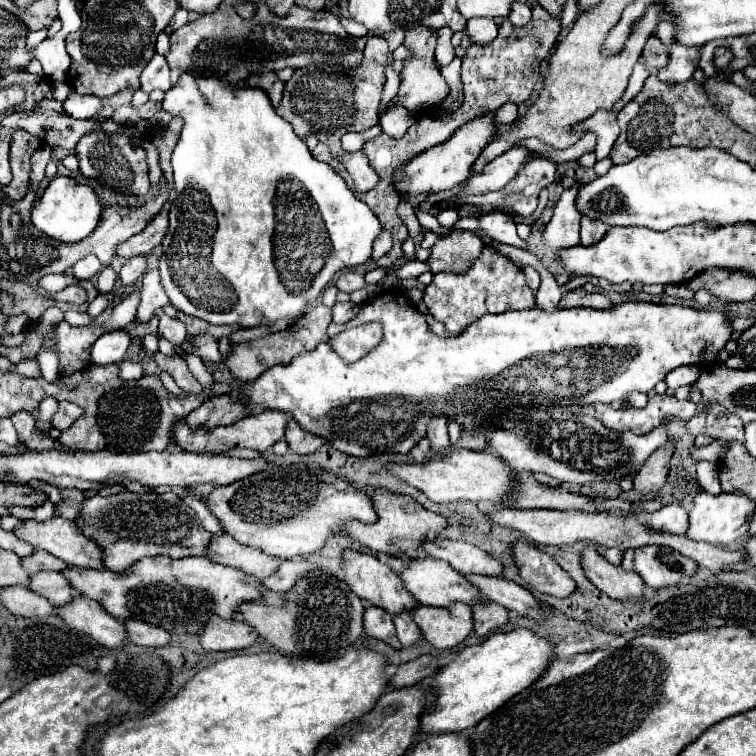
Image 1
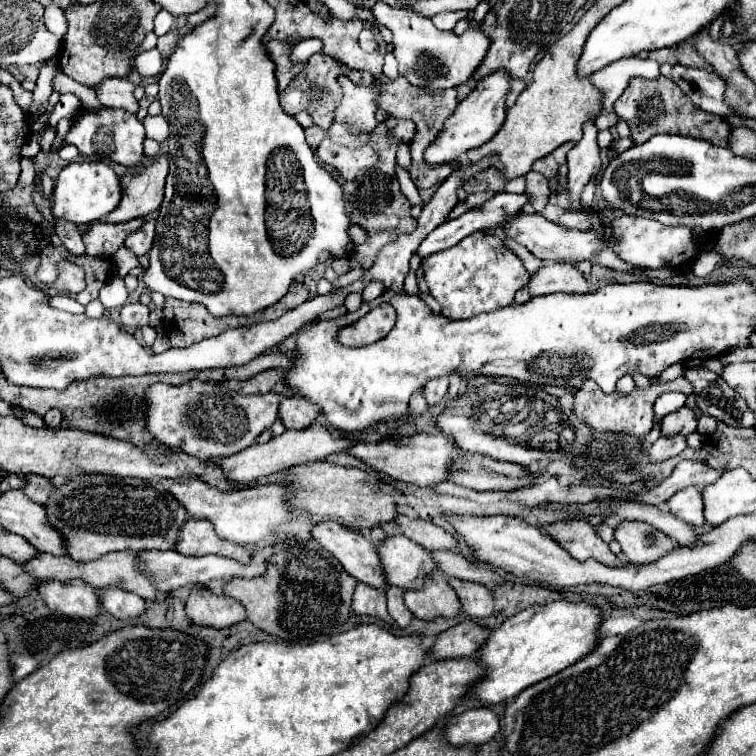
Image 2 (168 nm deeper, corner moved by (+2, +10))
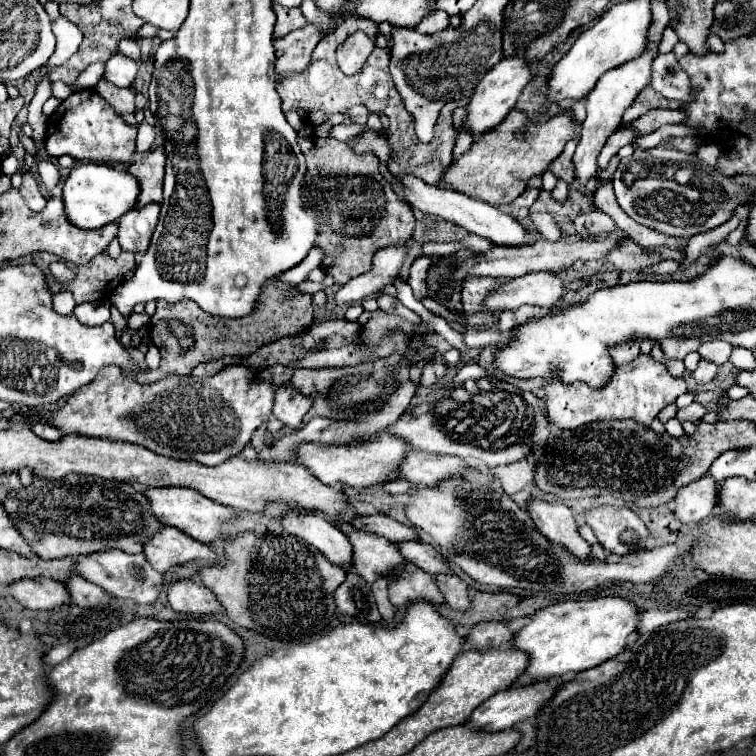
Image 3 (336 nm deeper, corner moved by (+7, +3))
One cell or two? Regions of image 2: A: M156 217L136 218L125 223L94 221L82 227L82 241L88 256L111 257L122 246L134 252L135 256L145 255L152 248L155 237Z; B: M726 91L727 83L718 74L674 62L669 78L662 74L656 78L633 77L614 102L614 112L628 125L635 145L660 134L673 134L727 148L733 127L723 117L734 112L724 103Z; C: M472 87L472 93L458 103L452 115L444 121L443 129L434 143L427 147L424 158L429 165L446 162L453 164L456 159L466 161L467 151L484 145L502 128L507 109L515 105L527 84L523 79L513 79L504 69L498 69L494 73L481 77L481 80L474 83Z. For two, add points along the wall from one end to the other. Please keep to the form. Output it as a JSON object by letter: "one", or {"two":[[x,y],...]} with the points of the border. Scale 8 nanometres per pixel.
{"A":{"two":[[145,218],[136,230],[130,232],[124,238],[123,245]]},"B":{"two":[[669,77],[694,105],[701,110],[713,112],[722,117]]},"C":{"two":[[512,78],[505,96],[505,106],[507,108]]}}

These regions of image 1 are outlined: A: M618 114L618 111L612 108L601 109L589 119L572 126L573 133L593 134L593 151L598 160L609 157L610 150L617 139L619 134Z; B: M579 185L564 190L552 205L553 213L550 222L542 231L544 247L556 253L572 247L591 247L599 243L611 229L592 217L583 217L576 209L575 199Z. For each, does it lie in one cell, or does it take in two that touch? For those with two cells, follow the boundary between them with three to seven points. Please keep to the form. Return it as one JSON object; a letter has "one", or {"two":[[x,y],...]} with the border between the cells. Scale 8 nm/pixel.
{"A":"one","B":{"two":[[583,217],[580,220],[578,231],[581,245]]}}

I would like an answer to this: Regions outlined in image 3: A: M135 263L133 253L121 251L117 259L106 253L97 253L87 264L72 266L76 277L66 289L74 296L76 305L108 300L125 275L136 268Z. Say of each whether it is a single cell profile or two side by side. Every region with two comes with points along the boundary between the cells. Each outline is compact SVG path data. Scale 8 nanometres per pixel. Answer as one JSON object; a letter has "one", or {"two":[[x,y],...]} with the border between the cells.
{"A":"one"}

